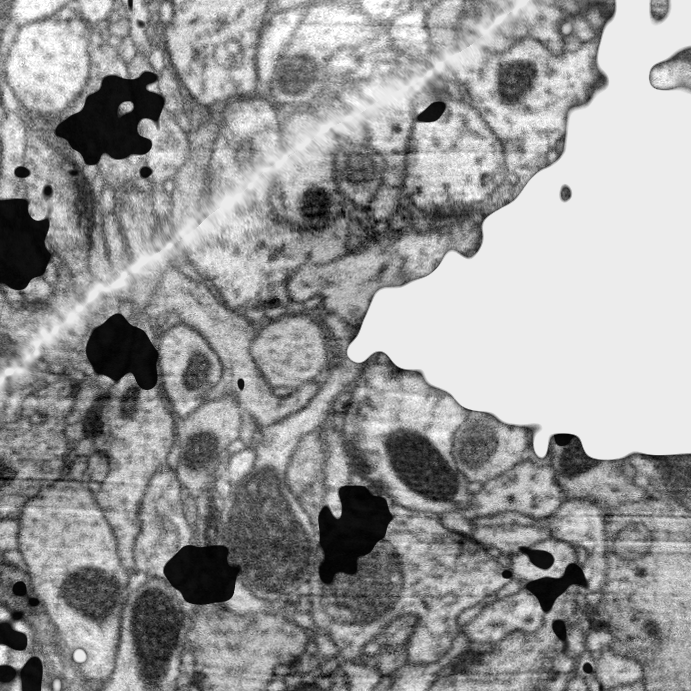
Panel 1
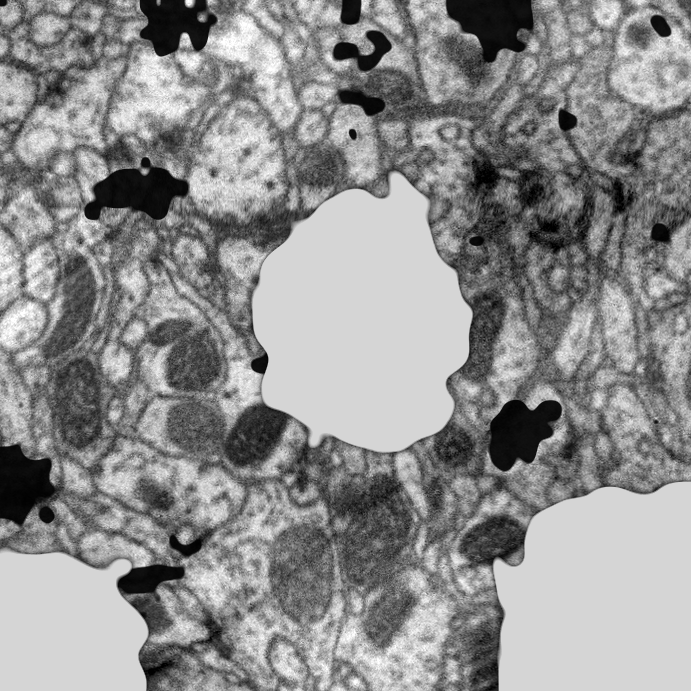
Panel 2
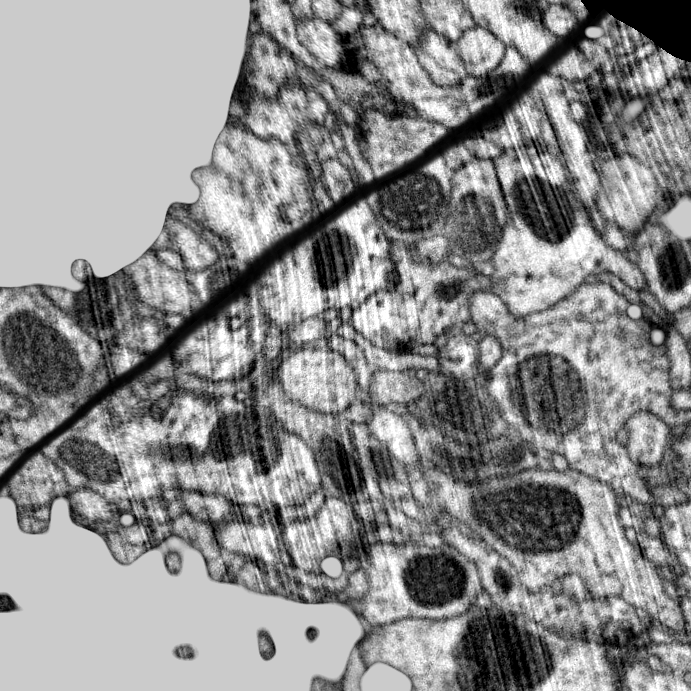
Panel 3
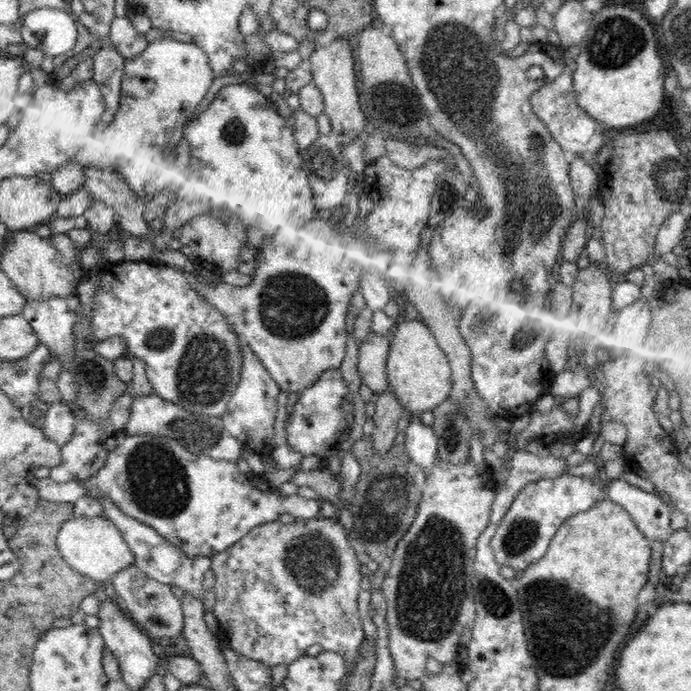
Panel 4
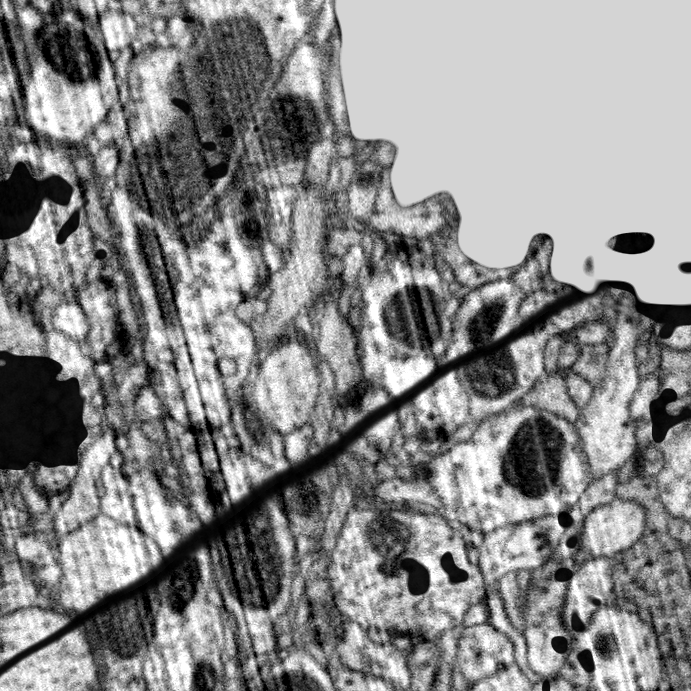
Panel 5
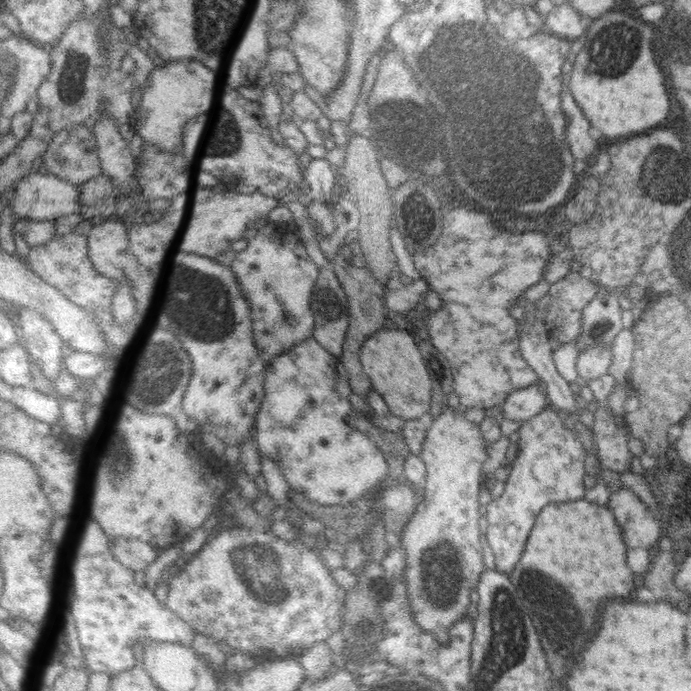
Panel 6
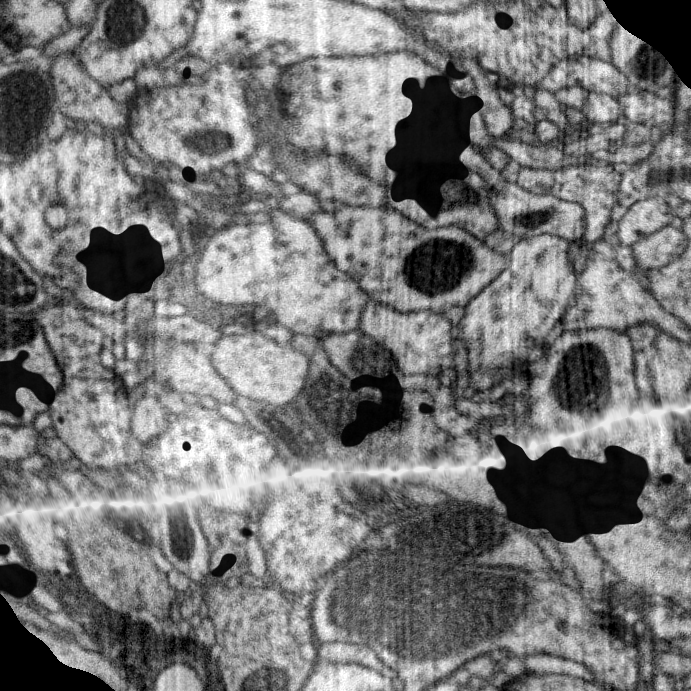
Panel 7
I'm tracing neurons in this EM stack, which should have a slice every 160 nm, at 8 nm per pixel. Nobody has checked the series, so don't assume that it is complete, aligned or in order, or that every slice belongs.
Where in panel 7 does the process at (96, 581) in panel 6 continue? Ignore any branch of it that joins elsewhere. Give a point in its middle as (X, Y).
(283, 26)

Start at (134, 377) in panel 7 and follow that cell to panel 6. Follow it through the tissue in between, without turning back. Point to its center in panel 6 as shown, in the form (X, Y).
(444, 547)

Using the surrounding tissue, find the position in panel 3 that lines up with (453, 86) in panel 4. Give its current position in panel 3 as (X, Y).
(57, 360)

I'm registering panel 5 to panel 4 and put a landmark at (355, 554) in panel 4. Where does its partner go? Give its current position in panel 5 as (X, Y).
(331, 528)

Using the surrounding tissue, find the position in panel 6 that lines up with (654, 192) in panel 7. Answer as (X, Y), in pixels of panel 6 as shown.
(25, 215)

